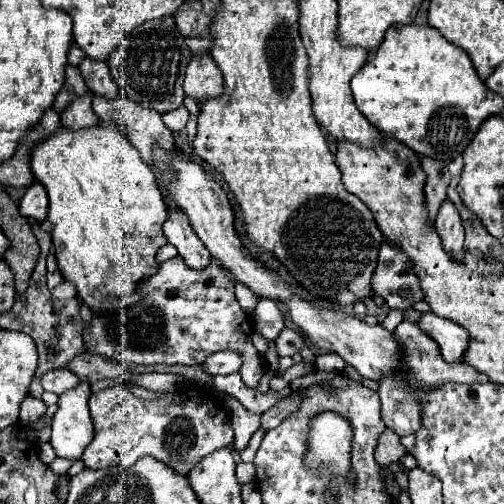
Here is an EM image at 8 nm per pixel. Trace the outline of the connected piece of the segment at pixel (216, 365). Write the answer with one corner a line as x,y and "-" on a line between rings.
216,352
204,360
204,366
210,374
236,374
242,368
244,358
238,352

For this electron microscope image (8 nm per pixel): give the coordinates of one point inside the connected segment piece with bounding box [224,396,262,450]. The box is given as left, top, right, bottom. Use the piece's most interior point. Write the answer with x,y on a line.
245,423

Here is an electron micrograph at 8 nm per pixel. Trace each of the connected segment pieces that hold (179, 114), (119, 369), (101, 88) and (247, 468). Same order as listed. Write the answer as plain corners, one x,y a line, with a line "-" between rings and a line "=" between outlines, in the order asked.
184,106
172,110
172,112
166,112
162,114
162,120
164,124
172,130
172,132
180,132
186,128
186,122
188,122
188,110
=
82,352
78,356
72,358
72,362
68,364
68,368
72,372
76,372
82,380
90,380
90,382
98,382
102,378
118,378
118,376
126,376
128,370
120,364
114,364
112,360
=
86,56
82,62
80,62
80,72
82,72
82,78
84,82
88,84
88,88
94,92
94,94
102,94
106,98
118,98
118,86
114,84
112,76
110,76
110,70
106,66
104,60
94,60
90,56
=
240,462
240,464
236,466
236,478
238,478
238,484
240,484
240,486
252,482
252,480
254,480
254,474
256,474
256,472
254,472
254,464

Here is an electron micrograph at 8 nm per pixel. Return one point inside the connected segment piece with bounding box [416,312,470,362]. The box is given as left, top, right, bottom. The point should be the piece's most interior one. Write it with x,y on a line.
452,339

